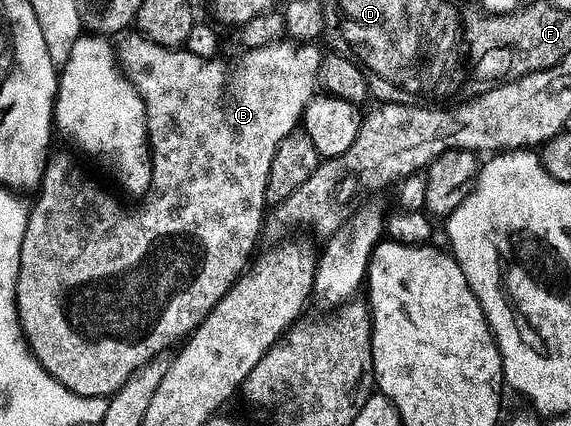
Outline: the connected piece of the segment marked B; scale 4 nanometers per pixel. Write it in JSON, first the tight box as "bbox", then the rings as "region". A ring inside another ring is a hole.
{"bbox":[17,34,324,397],"region":[[[131,34],[127,41],[117,48],[118,66],[123,75],[131,81],[139,92],[147,111],[147,135],[149,137],[149,151],[153,166],[153,182],[140,208],[126,208],[111,192],[106,192],[95,180],[90,180],[79,168],[71,165],[71,160],[63,156],[48,163],[47,173],[43,175],[43,182],[38,189],[39,201],[33,204],[27,217],[25,242],[21,246],[21,274],[17,282],[17,306],[19,307],[19,321],[23,327],[23,338],[27,342],[31,353],[39,359],[39,364],[54,380],[59,380],[73,394],[78,396],[112,397],[129,383],[132,376],[136,376],[146,364],[160,359],[174,344],[182,345],[204,322],[209,314],[217,307],[227,293],[239,283],[241,277],[248,271],[255,247],[259,244],[259,235],[265,232],[264,225],[243,224],[243,196],[251,200],[251,208],[255,212],[266,213],[267,191],[271,185],[271,171],[273,158],[277,158],[277,150],[285,138],[300,127],[304,119],[304,112],[316,99],[315,87],[320,87],[320,68],[323,64],[324,53],[318,52],[315,46],[299,46],[294,43],[278,42],[267,48],[250,49],[244,51],[236,68],[222,64],[222,59],[212,61],[195,57],[186,50],[162,48],[157,46],[146,36]]]}

